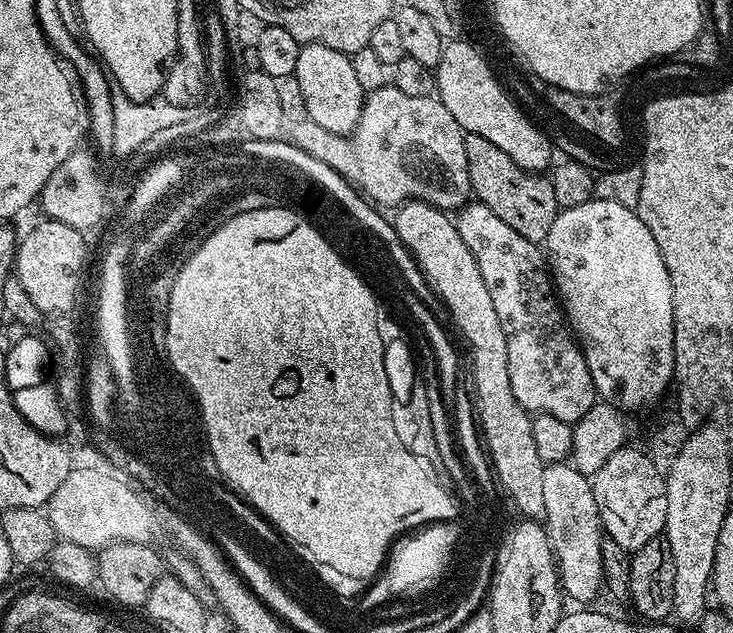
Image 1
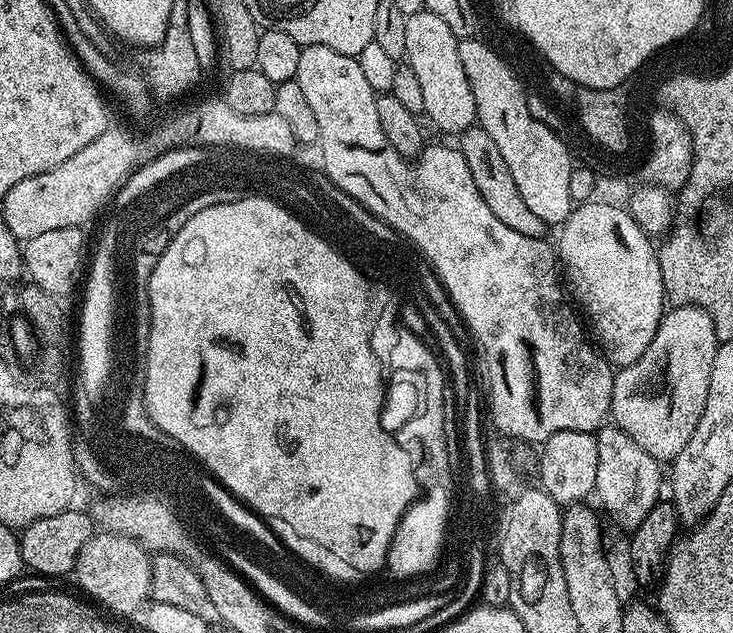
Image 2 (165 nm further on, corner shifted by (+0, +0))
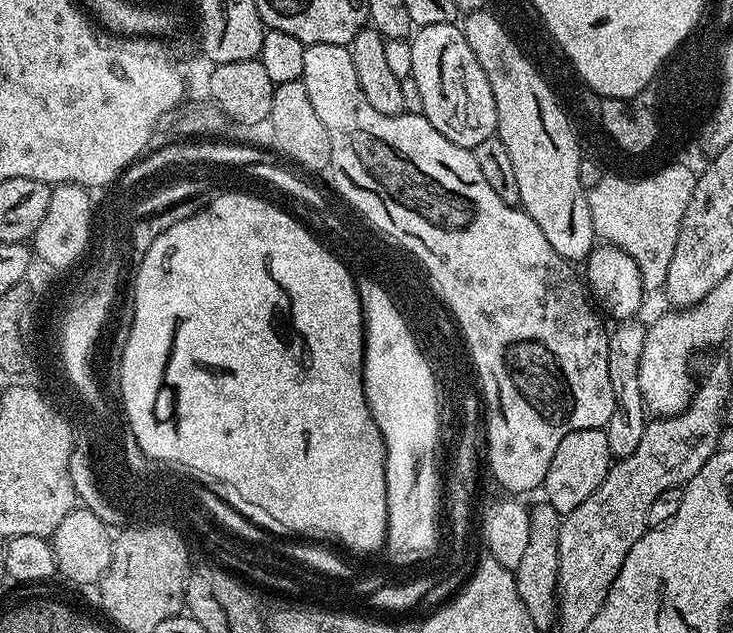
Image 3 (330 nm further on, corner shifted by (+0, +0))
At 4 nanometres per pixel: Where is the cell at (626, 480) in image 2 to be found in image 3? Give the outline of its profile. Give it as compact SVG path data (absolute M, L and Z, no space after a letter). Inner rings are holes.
M633 318L625 320L615 325L608 333L608 365L610 366L610 386L614 386L614 414L610 418L608 427L604 429L606 434L606 442L610 442L610 450L613 457L623 458L634 454L634 450L638 448L638 442L642 442L642 434L646 423L646 407L644 404L642 389L638 382L638 368L642 357L644 346L645 325L639 324L639 319Z

